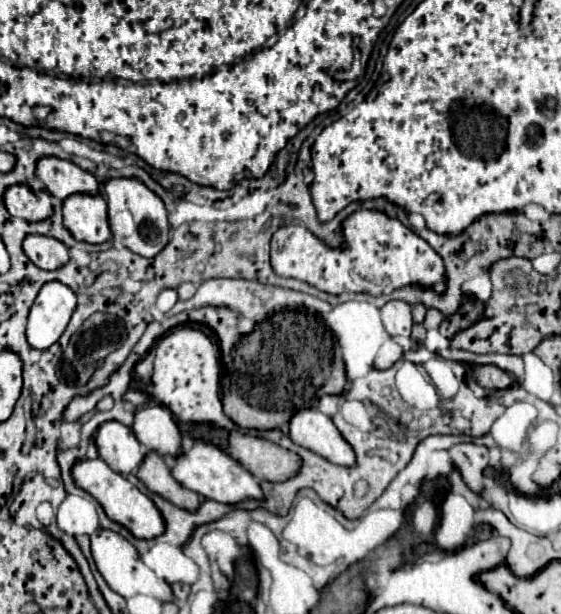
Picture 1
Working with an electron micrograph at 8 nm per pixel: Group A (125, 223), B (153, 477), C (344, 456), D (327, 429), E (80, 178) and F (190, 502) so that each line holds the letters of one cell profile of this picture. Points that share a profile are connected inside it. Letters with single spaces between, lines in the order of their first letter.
A
B F
C D
E

